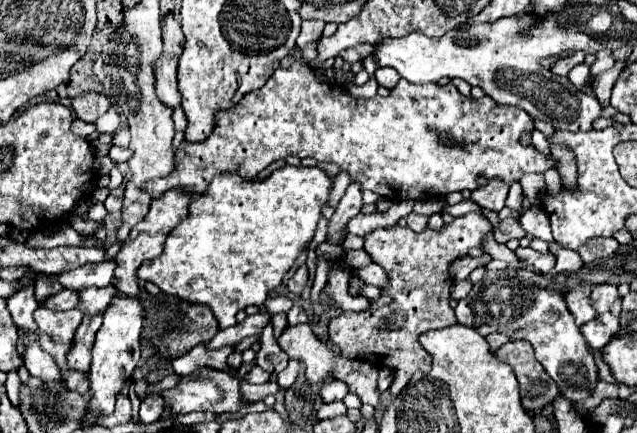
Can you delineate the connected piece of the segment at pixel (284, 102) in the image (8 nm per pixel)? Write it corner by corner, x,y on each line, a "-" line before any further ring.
290,56
282,58
280,68
266,80
260,90
254,90
238,102
238,106
230,110
222,110
218,114
218,126
214,126
210,138
202,142
186,142
176,150
176,162
170,176
160,180
150,180
142,190
152,196
152,200
160,198
164,192
172,188
180,188
192,196
202,194
210,180
222,172
240,174
246,180
256,178
260,170
270,166
272,162
298,156
298,158
314,158
318,162
334,162
342,172
350,174
352,182
358,182
362,190
372,190
388,200
400,202
406,198
440,198
450,192
460,190
476,190
484,186
488,180
500,176
504,182
512,184
528,172
546,172
556,166
552,156
540,154
534,146
520,146
520,134
524,130
534,130
532,118
516,106
500,106
490,96
480,100
468,100
458,92
454,84
424,84
416,86
400,80
390,96
374,96
374,98
356,98
344,94
338,84
322,82
316,78
314,70
308,64
302,64

